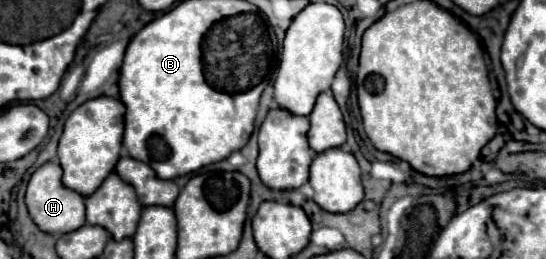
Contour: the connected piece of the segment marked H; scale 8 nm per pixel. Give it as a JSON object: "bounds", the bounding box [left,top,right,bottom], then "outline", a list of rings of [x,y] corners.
{"bounds":[26,161,86,235],"outline":[[[48,161],[42,167],[34,171],[30,177],[28,189],[26,189],[26,207],[34,223],[52,235],[62,235],[80,229],[86,219],[84,219],[84,197],[76,193],[74,189],[68,189],[62,185],[62,167],[58,161]]]}

